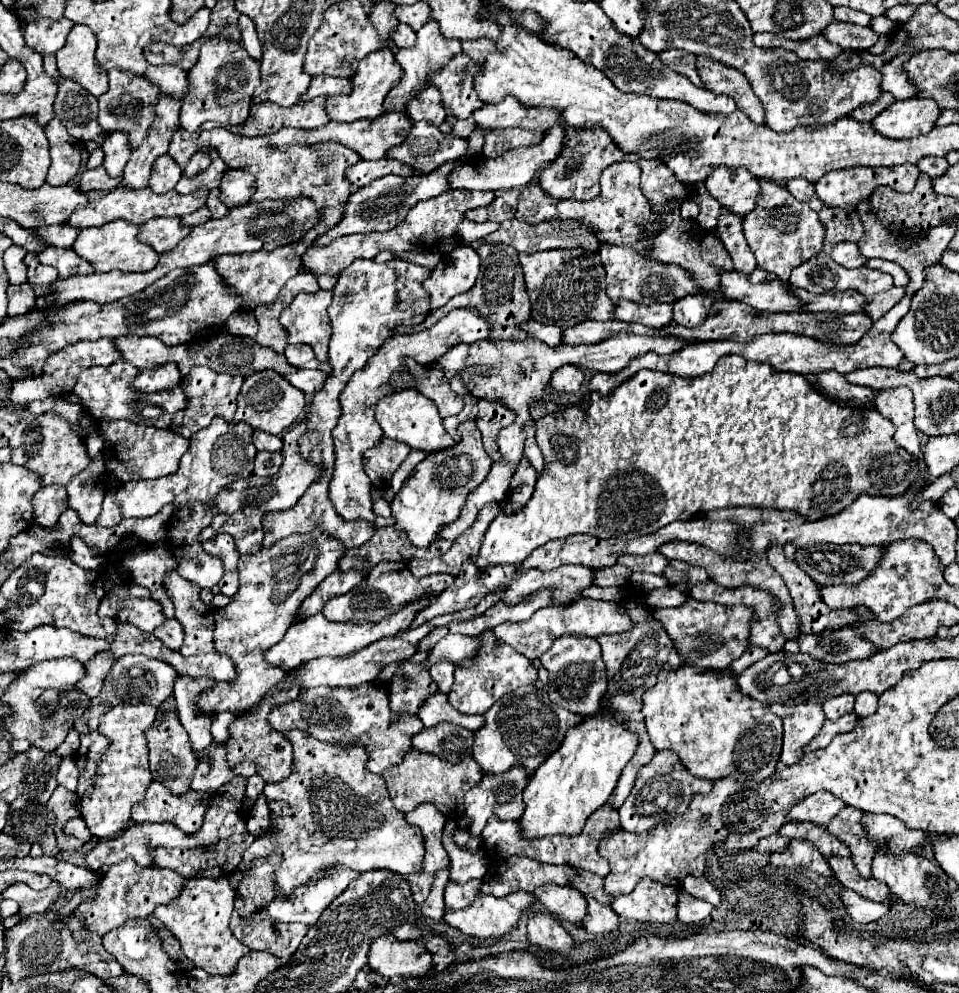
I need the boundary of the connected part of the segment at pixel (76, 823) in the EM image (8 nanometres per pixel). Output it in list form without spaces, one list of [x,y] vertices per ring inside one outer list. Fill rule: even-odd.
[[[72,819],[70,823],[66,823],[66,833],[68,835],[74,835],[78,839],[92,839],[90,835],[90,829],[86,827],[86,823],[82,823],[82,819]]]

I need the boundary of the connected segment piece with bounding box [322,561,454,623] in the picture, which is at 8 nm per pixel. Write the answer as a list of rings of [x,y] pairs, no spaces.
[[[382,561],[370,571],[368,579],[364,579],[358,587],[354,587],[354,591],[348,591],[340,597],[330,599],[330,603],[324,603],[322,613],[328,621],[338,621],[338,623],[378,621],[386,615],[400,611],[404,605],[412,603],[414,599],[418,599],[418,595],[422,595],[422,591],[430,591],[432,597],[438,597],[444,589],[448,589],[452,585],[452,581],[454,581],[452,575],[428,575],[428,577],[416,579],[414,575],[410,575],[410,571],[406,571],[404,563]]]

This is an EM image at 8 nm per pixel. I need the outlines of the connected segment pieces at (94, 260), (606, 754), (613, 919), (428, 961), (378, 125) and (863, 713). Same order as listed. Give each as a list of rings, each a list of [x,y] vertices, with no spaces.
[[[114,221],[114,223],[108,223],[106,227],[86,227],[80,231],[72,249],[80,257],[90,261],[96,273],[106,273],[114,269],[126,271],[126,273],[150,271],[158,265],[160,253],[156,253],[148,243],[140,241],[138,233],[140,233],[140,225],[126,223],[126,221]]]
[[[604,703],[600,713],[586,717],[580,725],[566,733],[558,751],[538,767],[524,789],[526,811],[520,819],[522,831],[528,839],[546,835],[578,835],[586,819],[602,807],[612,795],[622,769],[638,747],[638,735],[622,727],[614,717],[610,703]]]
[[[586,897],[586,901],[588,901],[588,911],[586,917],[582,919],[582,927],[588,933],[600,935],[600,933],[610,933],[618,927],[618,915],[612,911],[610,905],[598,903],[594,897]]]
[[[382,935],[372,941],[370,967],[382,977],[418,977],[432,969],[432,955],[418,941],[398,941],[394,935]]]
[[[400,109],[400,111],[394,111],[394,113],[386,113],[382,117],[376,117],[376,119],[358,119],[354,123],[336,123],[336,121],[330,121],[326,127],[322,129],[314,129],[314,131],[306,131],[306,129],[282,129],[274,135],[270,135],[270,143],[274,147],[278,145],[294,145],[294,143],[322,143],[322,141],[336,141],[336,143],[342,143],[346,147],[352,147],[354,151],[360,153],[362,159],[384,159],[386,153],[404,143],[404,139],[408,137],[410,129],[412,129],[412,119],[406,115],[406,109]]]
[[[870,692],[860,693],[855,697],[854,713],[859,717],[866,717],[874,714],[878,709],[877,695]]]

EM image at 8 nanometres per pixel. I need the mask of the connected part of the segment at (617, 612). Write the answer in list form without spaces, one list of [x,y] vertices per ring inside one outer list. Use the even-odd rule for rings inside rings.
[[[578,599],[578,603],[566,605],[566,607],[558,607],[558,605],[544,607],[542,611],[536,611],[530,619],[526,619],[526,623],[502,623],[494,629],[494,635],[500,641],[512,645],[528,659],[536,659],[562,635],[586,635],[596,639],[598,635],[622,633],[622,631],[628,631],[630,627],[632,627],[632,619],[624,613],[624,609],[618,603]]]

